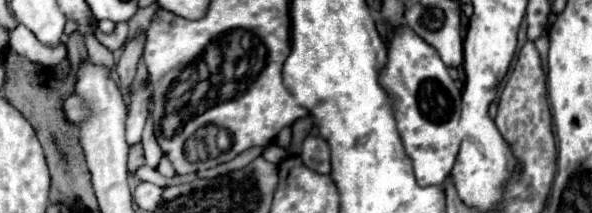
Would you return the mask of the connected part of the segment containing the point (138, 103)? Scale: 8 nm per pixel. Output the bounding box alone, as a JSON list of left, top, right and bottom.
[127,84,149,144]

